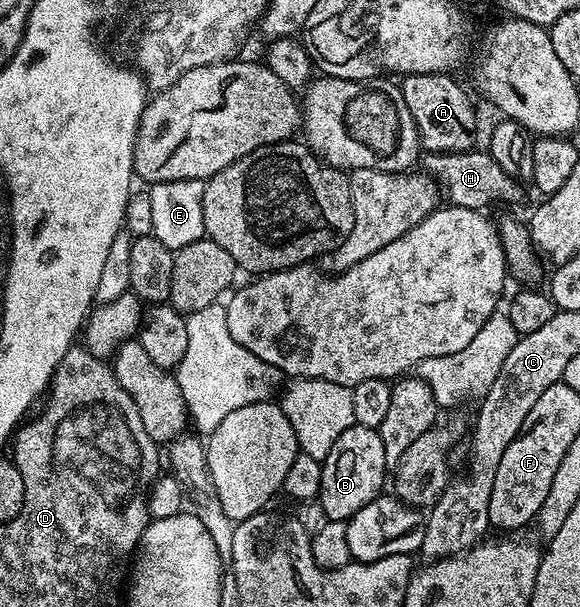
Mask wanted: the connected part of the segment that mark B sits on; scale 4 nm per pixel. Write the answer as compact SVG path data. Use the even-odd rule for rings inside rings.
M357 424L346 428L346 432L342 432L342 436L338 436L338 440L334 440L334 448L330 448L330 456L326 456L320 468L320 492L318 495L318 503L324 509L323 517L329 522L347 522L354 516L354 512L358 512L358 508L362 508L366 504L370 504L370 500L381 497L383 486L386 486L386 478L384 482L384 473L389 473L390 468L386 464L386 452L382 448L382 440L380 439L379 429L363 424Z

